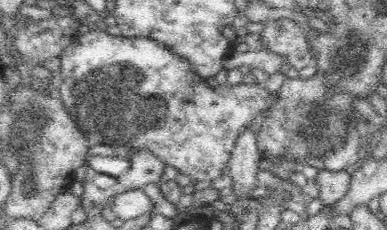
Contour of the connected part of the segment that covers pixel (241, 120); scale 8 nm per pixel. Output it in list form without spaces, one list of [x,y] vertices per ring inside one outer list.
[[[88,31],[85,34],[78,35],[61,51],[60,54],[60,74],[61,85],[59,86],[59,97],[61,104],[64,105],[65,110],[72,116],[72,119],[77,122],[77,126],[81,132],[87,137],[90,146],[95,144],[122,144],[123,146],[129,146],[133,151],[138,149],[147,149],[149,153],[153,153],[153,156],[157,157],[163,165],[172,166],[179,170],[179,172],[185,176],[189,176],[191,184],[196,182],[212,182],[222,175],[223,170],[228,168],[235,144],[237,144],[237,138],[243,134],[243,130],[247,126],[251,126],[251,123],[255,118],[262,118],[265,116],[265,112],[269,108],[273,108],[275,100],[278,98],[278,93],[269,93],[263,84],[244,84],[239,83],[236,86],[220,85],[209,86],[206,79],[197,79],[193,75],[193,67],[191,63],[185,60],[185,57],[181,57],[169,47],[165,47],[165,44],[151,40],[148,38],[131,38],[131,37],[119,37],[111,36],[107,31]]]

